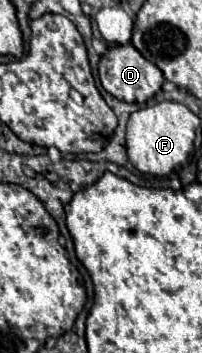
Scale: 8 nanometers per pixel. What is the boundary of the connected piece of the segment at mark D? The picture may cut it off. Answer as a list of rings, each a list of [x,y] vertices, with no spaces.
[[[126,44],[126,46],[114,46],[110,48],[102,60],[100,60],[100,82],[102,82],[102,88],[106,92],[110,92],[112,96],[116,96],[118,100],[124,100],[124,102],[136,102],[136,104],[144,104],[148,102],[150,98],[154,98],[154,94],[162,88],[164,84],[164,74],[162,70],[152,64],[150,60],[146,60],[132,44]]]

